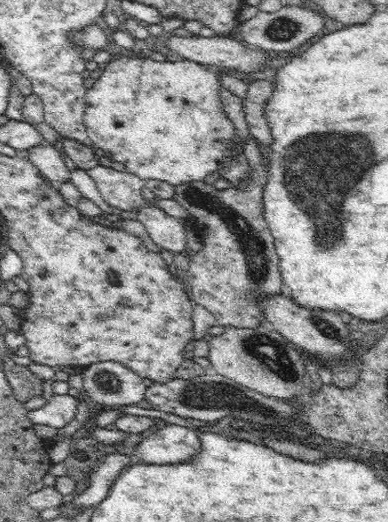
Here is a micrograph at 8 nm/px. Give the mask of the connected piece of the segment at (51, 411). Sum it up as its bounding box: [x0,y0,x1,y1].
[28,393,80,430]

